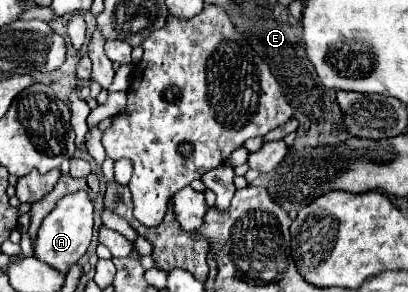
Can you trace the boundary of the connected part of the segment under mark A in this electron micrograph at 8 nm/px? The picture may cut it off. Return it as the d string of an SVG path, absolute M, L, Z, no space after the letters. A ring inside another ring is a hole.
M84 190L62 196L56 202L54 210L44 218L44 222L38 230L38 238L34 242L34 256L38 256L42 262L46 262L52 268L58 268L60 272L66 274L70 264L78 262L80 256L84 256L84 252L92 240L92 226L94 226L92 212L94 212L92 200Z

